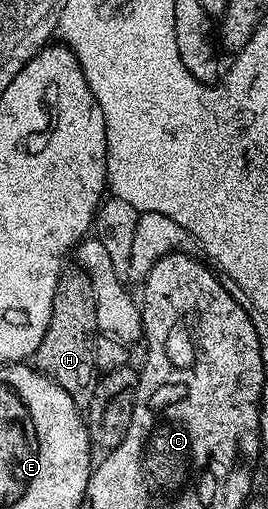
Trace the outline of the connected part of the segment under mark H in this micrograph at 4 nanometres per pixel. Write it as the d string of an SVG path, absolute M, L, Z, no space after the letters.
M81 269L63 270L58 278L56 293L52 297L52 317L48 321L48 329L44 333L44 341L34 350L32 363L43 375L49 377L53 383L60 385L64 393L72 397L72 401L78 404L79 408L85 409L90 406L90 398L94 392L93 384L96 379L96 368L92 361L92 345L94 336L98 331L96 325L96 309L94 308L94 291L88 286L88 276Z

